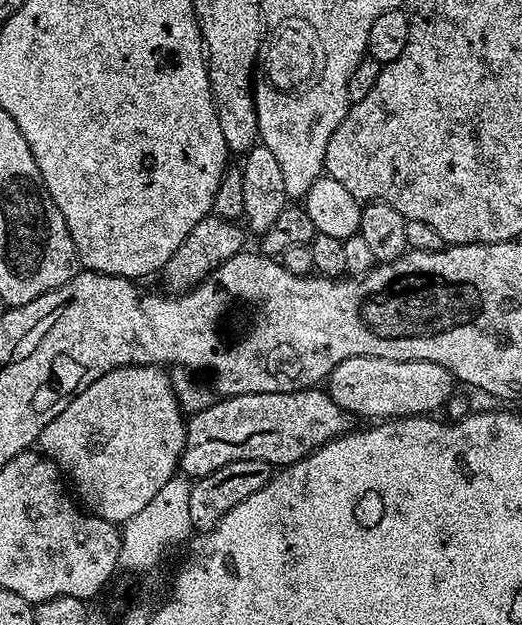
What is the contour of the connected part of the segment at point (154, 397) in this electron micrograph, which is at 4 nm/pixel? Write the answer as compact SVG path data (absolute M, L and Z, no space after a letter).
M123 366L122 368L114 368L110 372L106 372L98 380L94 380L94 384L90 384L78 396L74 396L74 400L70 400L70 404L62 411L58 412L58 416L54 416L54 420L50 420L50 424L46 424L46 428L42 428L38 450L43 457L47 458L49 463L55 464L62 471L65 479L76 489L75 497L86 507L87 513L97 514L104 522L113 524L123 524L130 520L130 516L138 516L145 513L149 509L148 506L164 489L168 486L168 481L175 474L178 474L180 464L180 453L184 450L184 431L186 429L186 414L181 409L181 404L176 398L175 388L172 386L172 378L169 377L159 366Z

